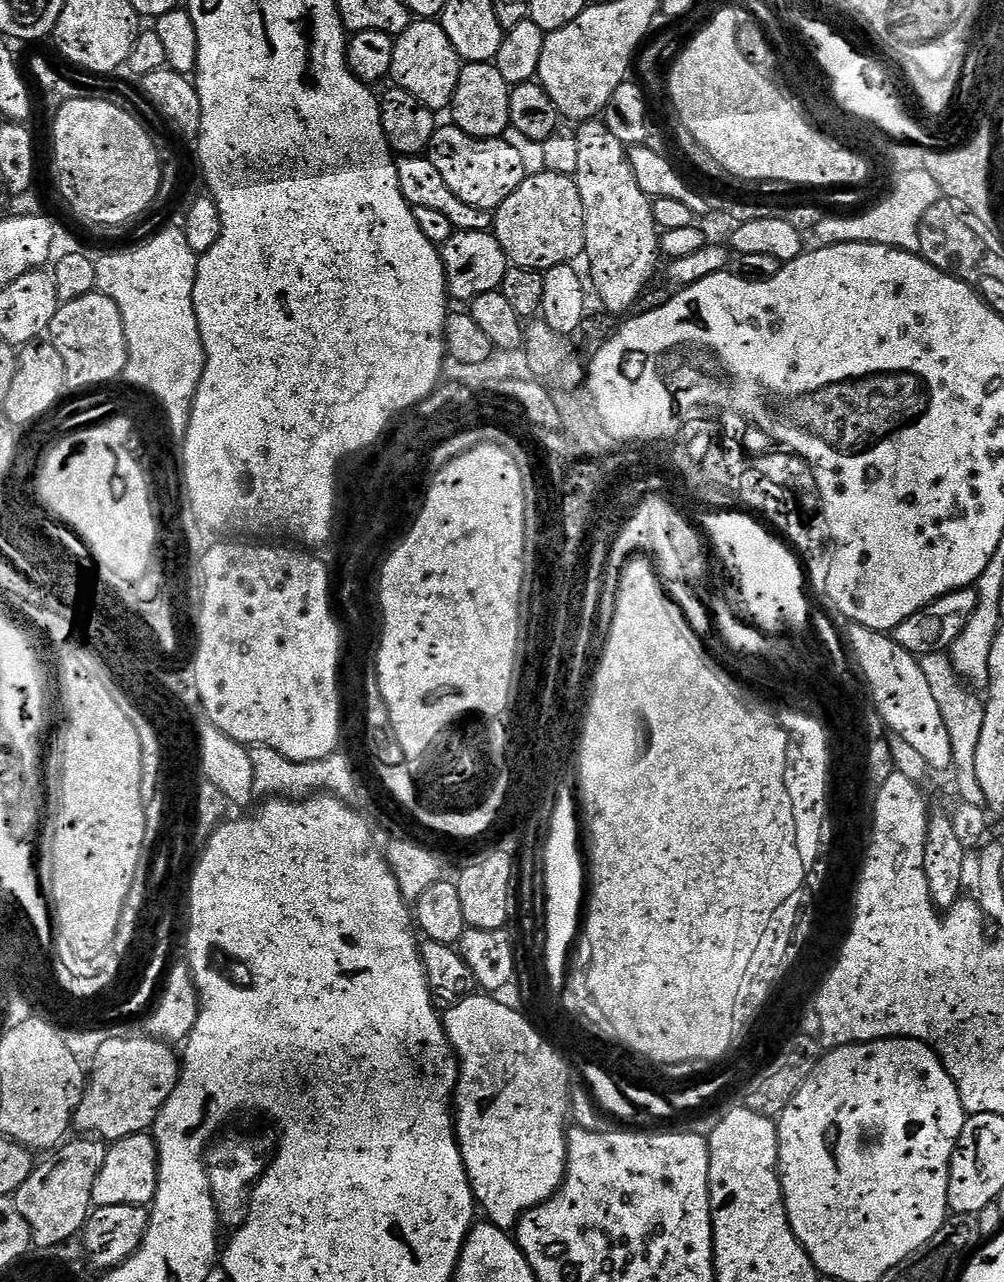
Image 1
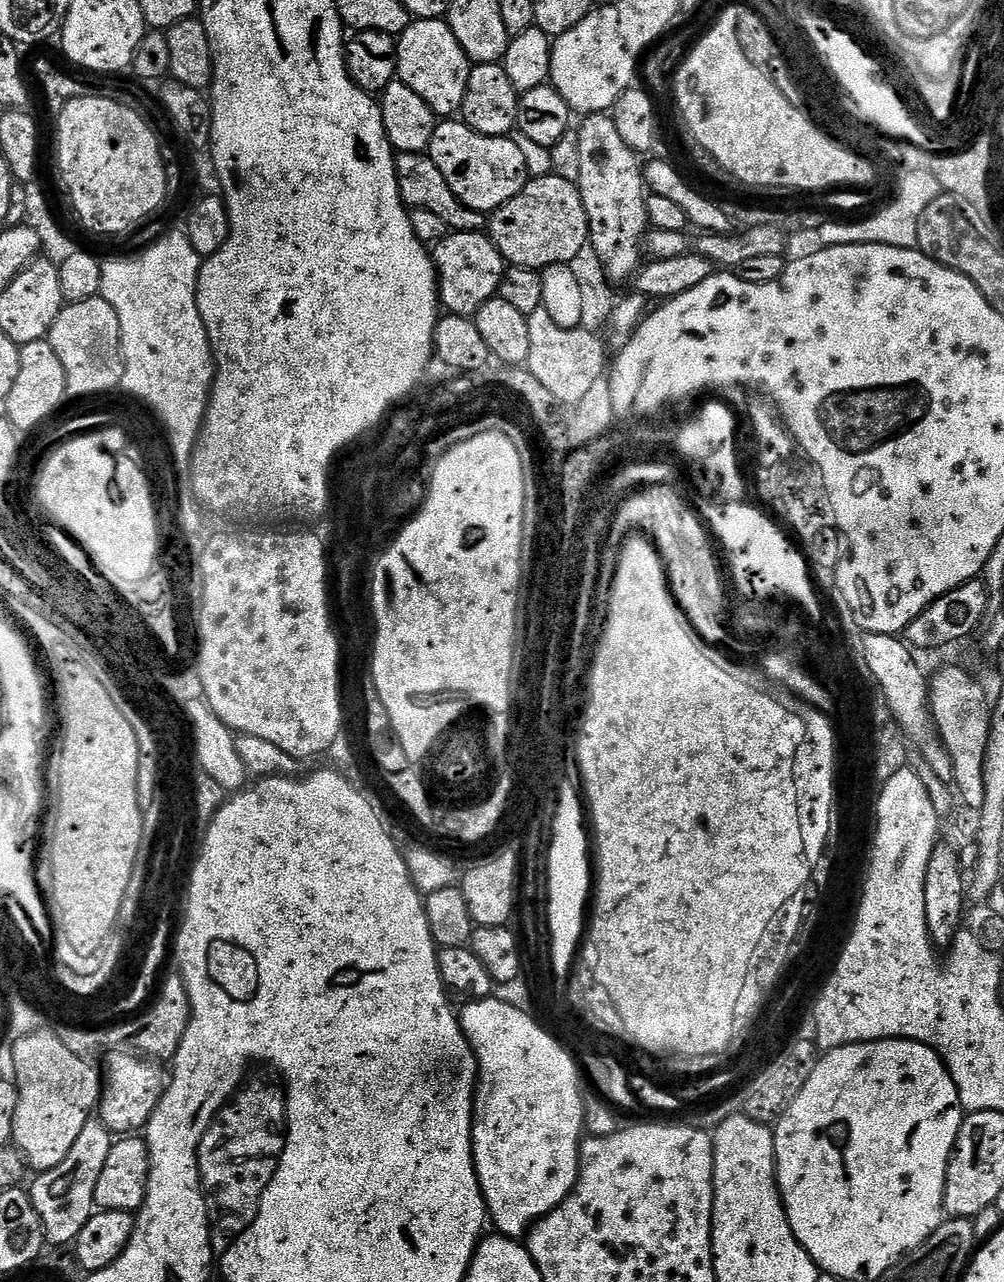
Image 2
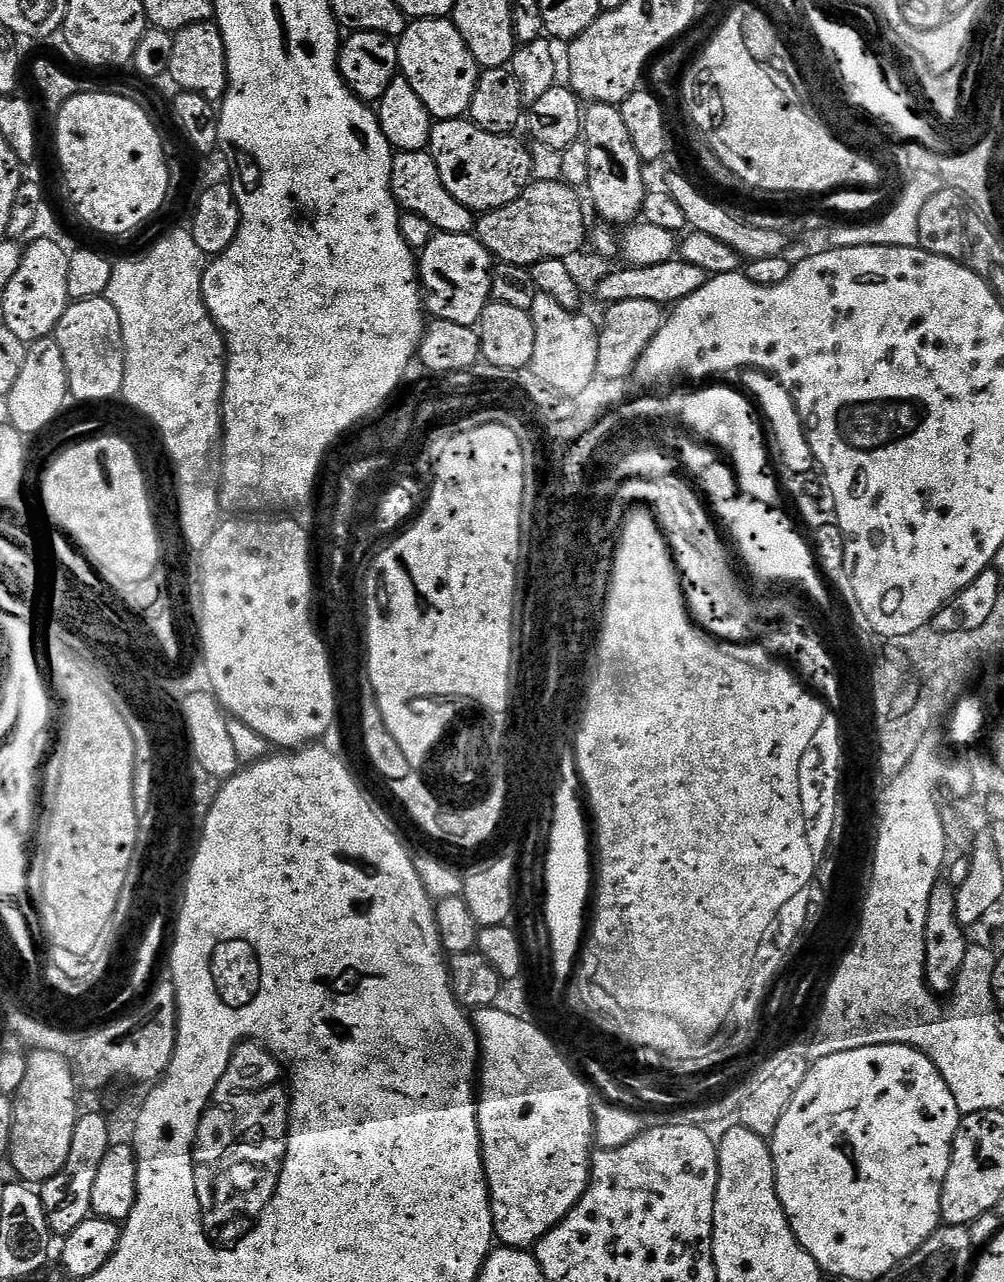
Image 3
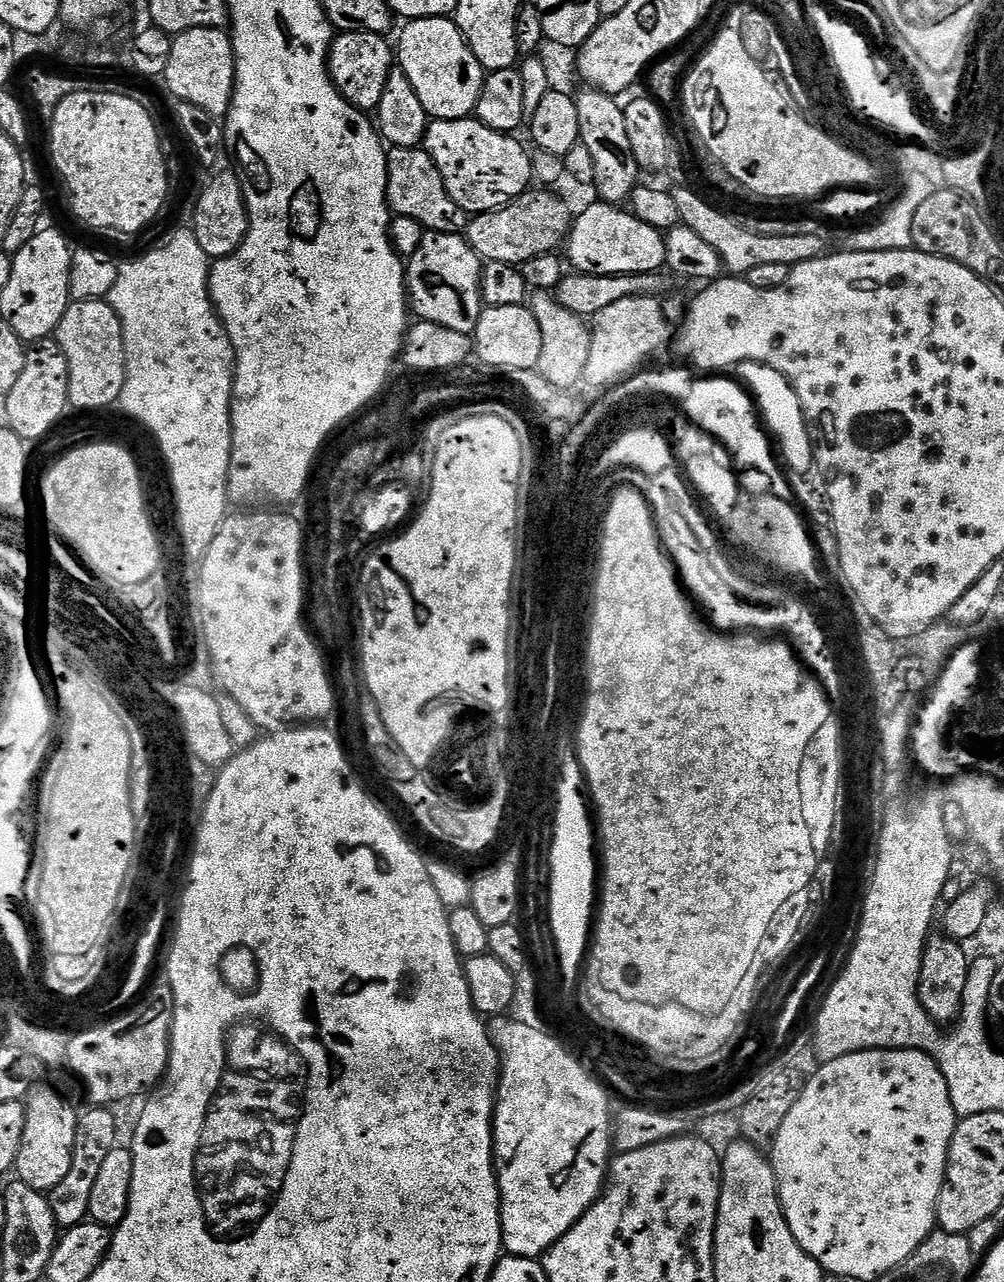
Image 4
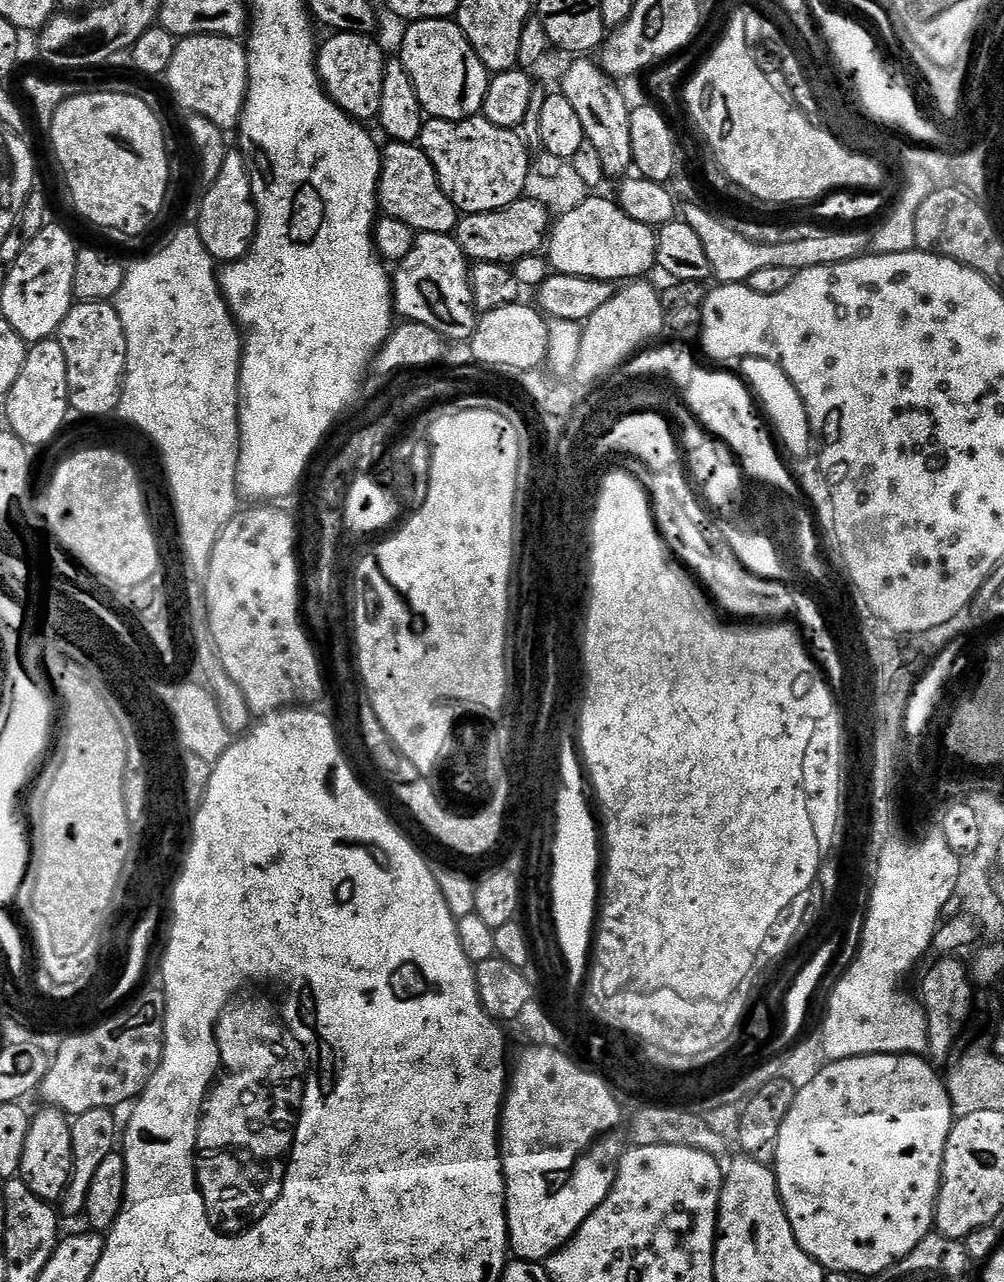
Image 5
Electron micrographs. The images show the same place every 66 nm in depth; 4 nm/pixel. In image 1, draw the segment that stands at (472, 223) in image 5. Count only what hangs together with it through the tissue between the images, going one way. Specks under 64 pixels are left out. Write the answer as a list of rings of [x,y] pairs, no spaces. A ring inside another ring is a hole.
[[[549,171],[525,175],[518,190],[494,209],[494,235],[514,268],[546,273],[552,267],[569,263],[568,240],[575,236],[577,239],[583,231],[582,194],[578,194],[578,186],[571,176]]]

